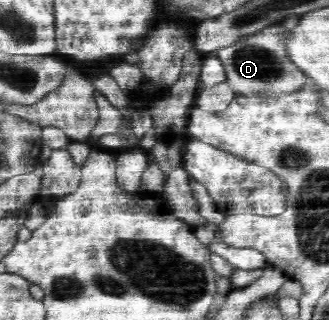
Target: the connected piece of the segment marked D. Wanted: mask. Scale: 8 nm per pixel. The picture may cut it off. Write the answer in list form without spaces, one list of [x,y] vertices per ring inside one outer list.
[[[280,24],[263,28],[258,32],[240,37],[228,46],[217,48],[216,56],[226,68],[227,81],[238,95],[268,95],[278,92],[294,92],[311,82],[294,64],[290,64],[283,52],[283,33]]]

